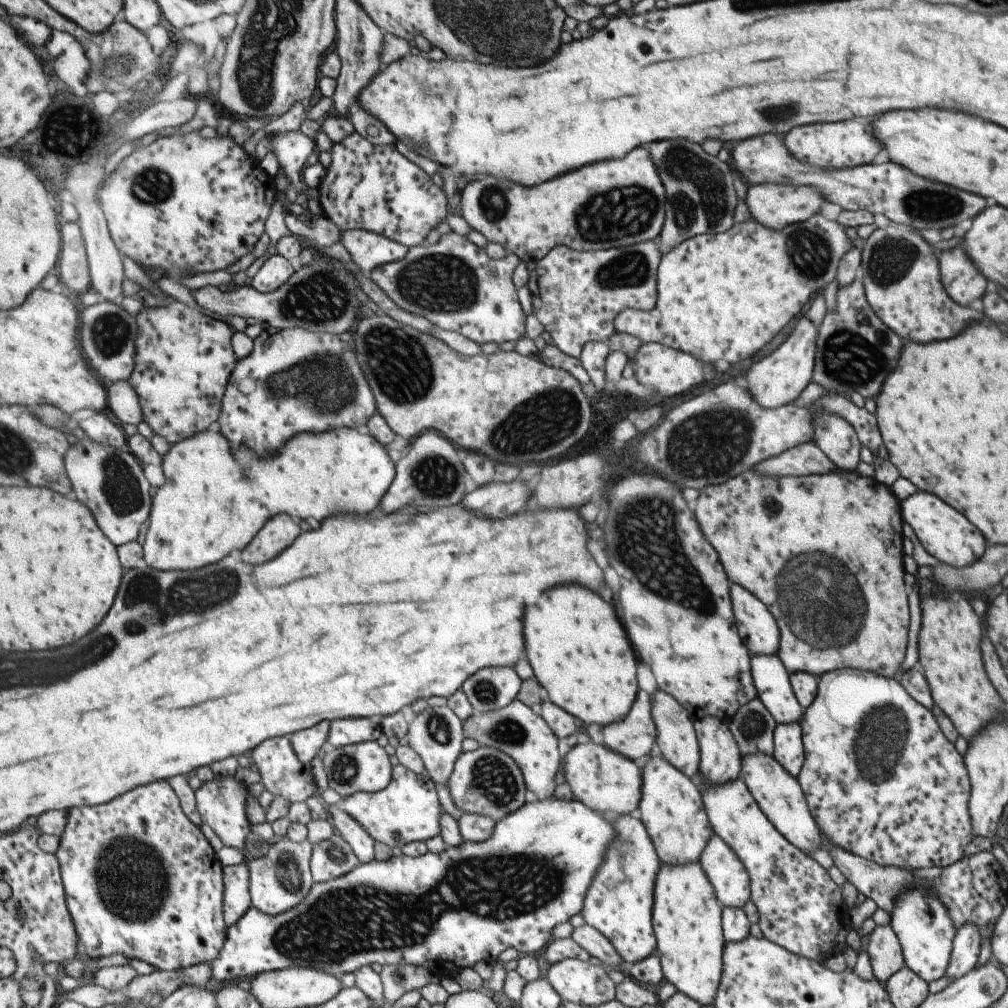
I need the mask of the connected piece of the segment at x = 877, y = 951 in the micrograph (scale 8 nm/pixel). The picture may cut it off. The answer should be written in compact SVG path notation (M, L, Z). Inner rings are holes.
M875 925L865 946L873 978L884 983L904 966L898 938L889 925Z

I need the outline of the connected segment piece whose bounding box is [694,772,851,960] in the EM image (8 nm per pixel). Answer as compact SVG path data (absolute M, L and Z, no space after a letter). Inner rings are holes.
M699 772L694 774L695 786L700 792L702 805L712 832L731 847L749 875L749 900L757 909L757 924L762 936L773 944L807 960L819 960L821 956L842 953L847 947L845 934L851 926L849 907L840 895L840 887L831 881L825 869L822 869L811 857L795 848L786 838L783 838L782 834L779 834L778 830L775 830L775 827L757 806L741 777L719 784L701 783L699 780L701 778Z

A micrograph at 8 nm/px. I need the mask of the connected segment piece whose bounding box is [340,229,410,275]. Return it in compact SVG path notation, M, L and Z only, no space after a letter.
M365 229L346 230L340 241L351 253L352 259L368 275L380 266L403 260L410 250L397 241Z

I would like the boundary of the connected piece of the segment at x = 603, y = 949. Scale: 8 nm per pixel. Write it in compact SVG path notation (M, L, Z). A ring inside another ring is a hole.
M586 924L574 929L572 936L585 950L588 950L591 956L597 957L605 965L619 966L625 961L615 945L600 930L594 926Z

